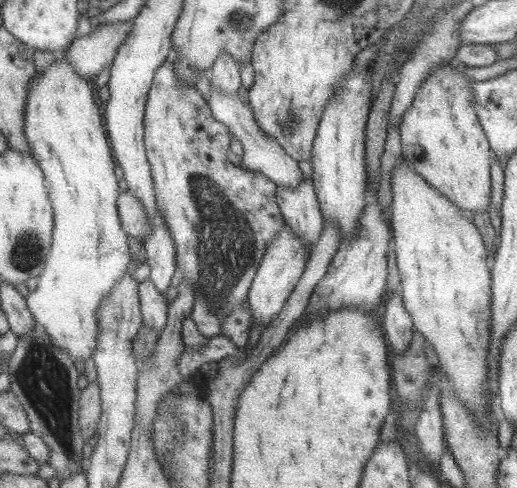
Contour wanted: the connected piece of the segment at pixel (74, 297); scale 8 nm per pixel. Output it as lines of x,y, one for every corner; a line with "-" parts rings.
61,50
54,53
54,61
39,75
37,78
30,79
28,85
28,95
25,103
24,110
24,137
26,138
27,144
30,148
30,155
35,159
35,162
40,166
45,178
45,188
51,206
53,209
53,226
52,226
52,239
51,246
49,247
48,255
44,260
44,267
41,274
37,277
36,288
32,292
28,292
25,296
27,310
32,314
32,318
35,319
37,325
42,326
45,334
50,337
51,342
60,348
63,352
67,353
67,356
74,361
76,358
80,358
86,361
92,355
94,348
96,347
96,340
98,335
98,320
97,320
97,309
99,303
102,301
104,296
108,295
108,292
119,282
120,278
128,270
130,266
130,254
127,244
127,235
123,232
116,205
116,198
120,193
120,189
117,187
117,178
113,172
113,167
117,164
114,162
111,148
109,148
110,141
106,135
106,130
103,130
101,126
101,116
99,115
98,102
95,95
96,88
93,86
91,81
87,81
81,78
72,66
66,60
66,50

